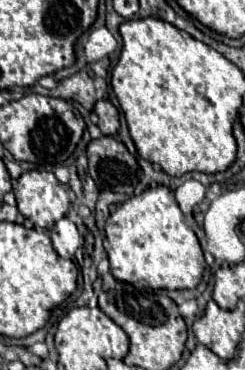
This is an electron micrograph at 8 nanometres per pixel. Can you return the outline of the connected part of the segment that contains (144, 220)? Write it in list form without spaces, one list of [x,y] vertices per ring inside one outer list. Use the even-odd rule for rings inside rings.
[[[164,185],[146,189],[144,193],[128,199],[126,203],[118,205],[118,209],[106,219],[106,227],[104,227],[106,239],[103,241],[103,247],[110,259],[112,275],[118,281],[140,285],[140,287],[194,289],[200,283],[204,267],[206,267],[200,241],[193,230],[196,226],[193,216],[186,216],[180,211],[174,199],[174,193]]]

